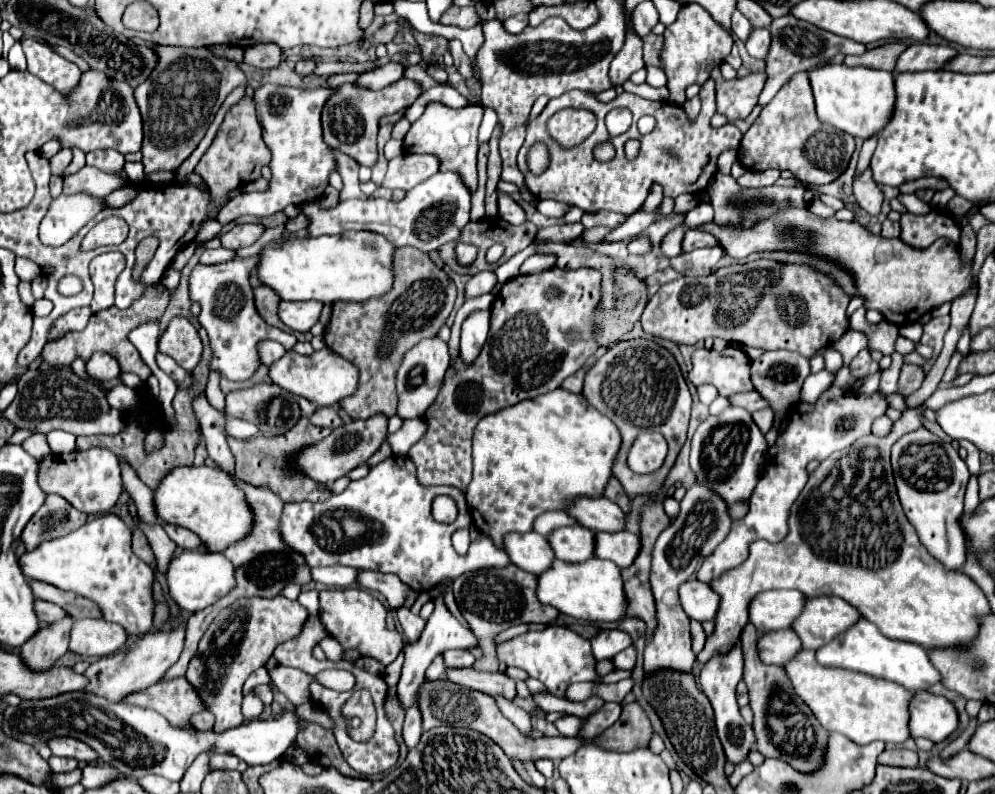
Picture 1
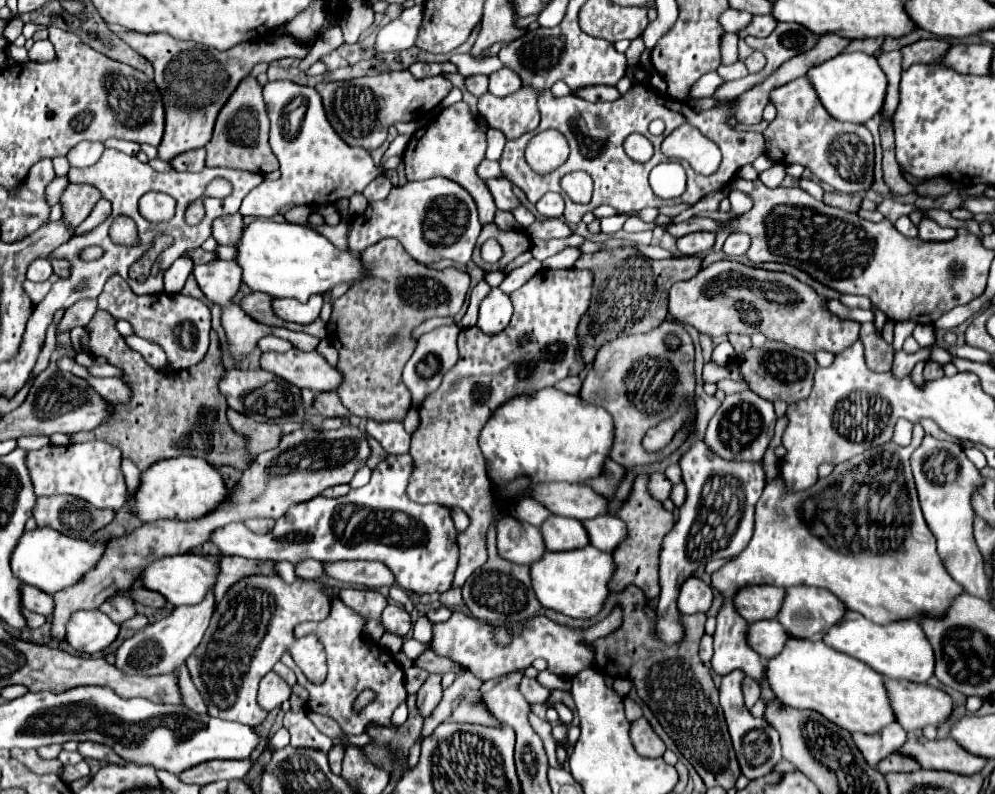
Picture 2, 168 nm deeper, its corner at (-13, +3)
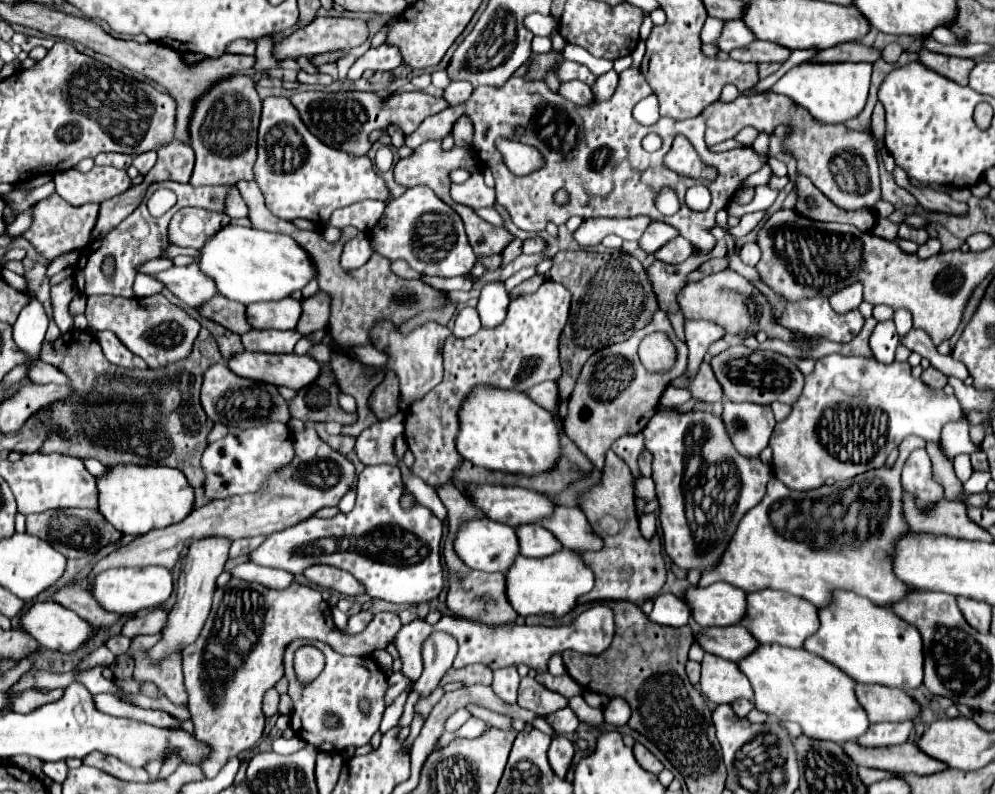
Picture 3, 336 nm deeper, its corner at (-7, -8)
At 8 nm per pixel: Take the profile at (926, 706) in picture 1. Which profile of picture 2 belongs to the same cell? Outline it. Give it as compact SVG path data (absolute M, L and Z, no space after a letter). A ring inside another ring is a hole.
M885 679L885 685L895 717L907 733L927 725L939 727L953 713L953 701L941 689L897 679Z

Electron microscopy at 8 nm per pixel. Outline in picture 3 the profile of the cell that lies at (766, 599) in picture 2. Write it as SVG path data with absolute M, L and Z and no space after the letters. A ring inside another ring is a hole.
M715 582L707 588L691 586L685 590L683 600L693 612L699 626L733 626L745 614L745 592L727 582Z

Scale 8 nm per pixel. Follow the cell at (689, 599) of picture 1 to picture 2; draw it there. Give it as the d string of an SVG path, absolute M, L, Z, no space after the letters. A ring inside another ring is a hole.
M689 577L681 585L681 593L677 599L677 605L681 613L691 615L691 613L707 613L713 603L713 591L707 583L703 583L697 577Z

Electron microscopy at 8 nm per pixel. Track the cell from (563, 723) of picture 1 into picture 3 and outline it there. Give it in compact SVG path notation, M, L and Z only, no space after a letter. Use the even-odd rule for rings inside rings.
M563 708L551 716L547 716L547 722L553 726L553 730L557 734L569 734L575 732L579 726L579 718L575 716L575 712L571 708Z

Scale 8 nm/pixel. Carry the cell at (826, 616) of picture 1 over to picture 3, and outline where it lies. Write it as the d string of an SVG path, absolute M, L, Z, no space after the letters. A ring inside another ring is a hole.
M765 588L763 592L747 594L747 612L741 620L741 626L747 628L751 636L761 644L775 642L789 648L801 648L805 638L817 632L819 618L817 618L817 608L811 602L799 596L791 596L787 592L775 592L771 588Z

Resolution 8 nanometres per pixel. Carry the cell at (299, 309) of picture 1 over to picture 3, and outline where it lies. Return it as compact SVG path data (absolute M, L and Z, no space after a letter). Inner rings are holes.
M287 298L271 304L247 304L247 320L251 328L293 330L301 316L301 302Z

